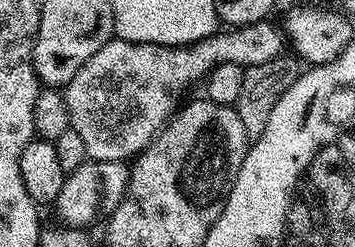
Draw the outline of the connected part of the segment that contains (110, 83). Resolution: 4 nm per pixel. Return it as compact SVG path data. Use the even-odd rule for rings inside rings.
M265 21L253 23L251 27L218 29L210 37L186 47L109 39L78 73L74 73L62 91L70 130L82 137L88 159L97 163L119 163L145 151L181 106L184 90L199 79L201 82L217 65L246 68L277 58L281 54L282 35L270 24Z

